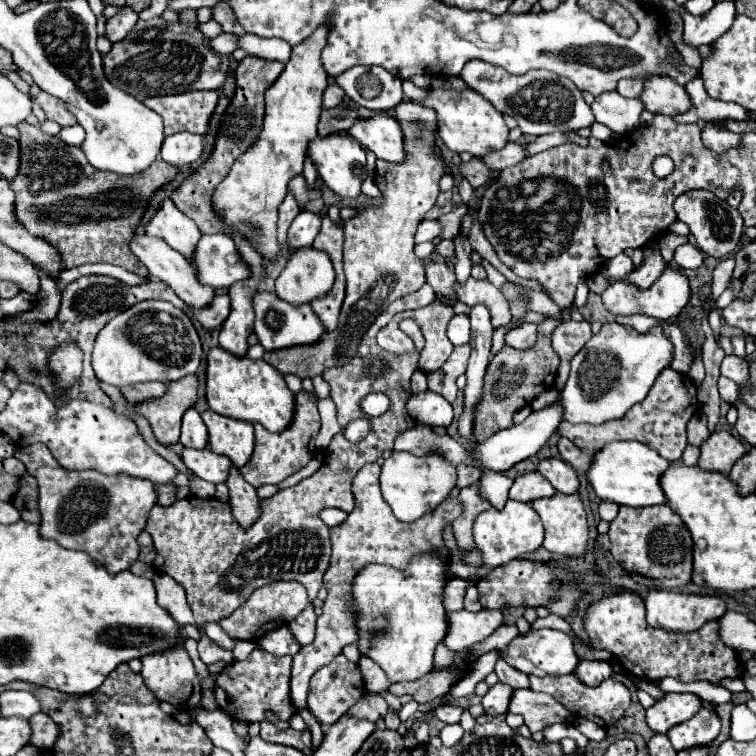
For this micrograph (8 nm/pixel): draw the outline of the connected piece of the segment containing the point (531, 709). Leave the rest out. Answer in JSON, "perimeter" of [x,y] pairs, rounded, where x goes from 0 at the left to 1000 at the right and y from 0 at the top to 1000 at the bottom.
{"perimeter":[[[683,913],[675,926],[675,942],[688,944],[704,971],[733,955],[751,955],[757,950],[738,926],[706,913]]]}

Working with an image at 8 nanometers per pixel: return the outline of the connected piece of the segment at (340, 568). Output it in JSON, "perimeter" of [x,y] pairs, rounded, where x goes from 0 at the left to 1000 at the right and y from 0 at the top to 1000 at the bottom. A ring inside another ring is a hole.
{"perimeter":[[[484,614],[466,638],[466,651],[471,659],[468,675],[460,680],[460,685],[437,698],[437,714],[439,714],[439,738],[437,749],[429,759],[429,775],[434,780],[434,791],[429,794],[426,812],[418,820],[418,844],[410,854],[399,854],[397,865],[386,870],[386,892],[384,892],[384,929],[392,942],[405,937],[405,915],[407,915],[407,899],[418,884],[426,884],[429,878],[437,878],[439,870],[444,870],[458,852],[466,852],[474,847],[471,841],[471,828],[468,828],[468,815],[463,807],[466,796],[466,775],[463,770],[468,767],[471,757],[481,746],[511,746],[521,751],[537,751],[540,741],[545,741],[548,733],[556,730],[569,730],[579,725],[587,735],[593,733],[587,717],[585,717],[585,701],[587,696],[598,693],[603,683],[608,683],[608,667],[603,659],[587,661],[582,669],[577,669],[571,677],[561,680],[550,690],[529,690],[519,680],[516,669],[503,653],[500,643],[500,630],[503,630],[503,616],[500,614]]]}

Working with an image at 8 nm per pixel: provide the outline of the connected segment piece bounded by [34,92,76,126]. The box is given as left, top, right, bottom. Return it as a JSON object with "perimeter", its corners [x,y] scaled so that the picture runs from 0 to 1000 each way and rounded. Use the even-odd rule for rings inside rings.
{"perimeter":[[[53,122],[50,127],[45,127],[45,135],[53,138],[53,143],[61,148],[63,159],[77,161],[79,167],[95,167],[95,164],[101,164],[101,159],[95,159],[95,151],[87,148],[85,138],[79,138],[79,132],[63,127],[61,122]]]}

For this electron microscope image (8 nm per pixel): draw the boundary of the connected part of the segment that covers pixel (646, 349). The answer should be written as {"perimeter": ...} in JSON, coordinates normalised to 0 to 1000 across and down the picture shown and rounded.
{"perimeter":[[[815,426],[799,429],[796,437],[772,455],[765,471],[757,474],[754,500],[741,521],[741,537],[746,540],[743,556],[757,561],[799,561],[823,553],[839,534],[854,526],[870,495],[889,481],[889,468],[892,458],[873,429],[852,442]]]}

